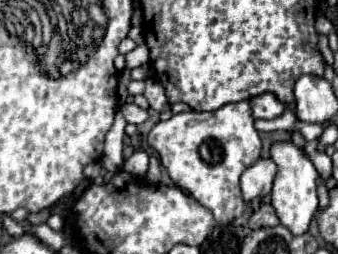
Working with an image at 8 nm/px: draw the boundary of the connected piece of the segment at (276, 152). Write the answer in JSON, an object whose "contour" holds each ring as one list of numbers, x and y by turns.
{"contour":[[274,143,270,157,278,165,278,173,272,187,272,207,276,209,276,215,280,223,292,233,292,235,304,235,308,231,310,221,314,219,318,211,318,197,316,197,316,179,318,171,314,163,294,145,294,143]]}

